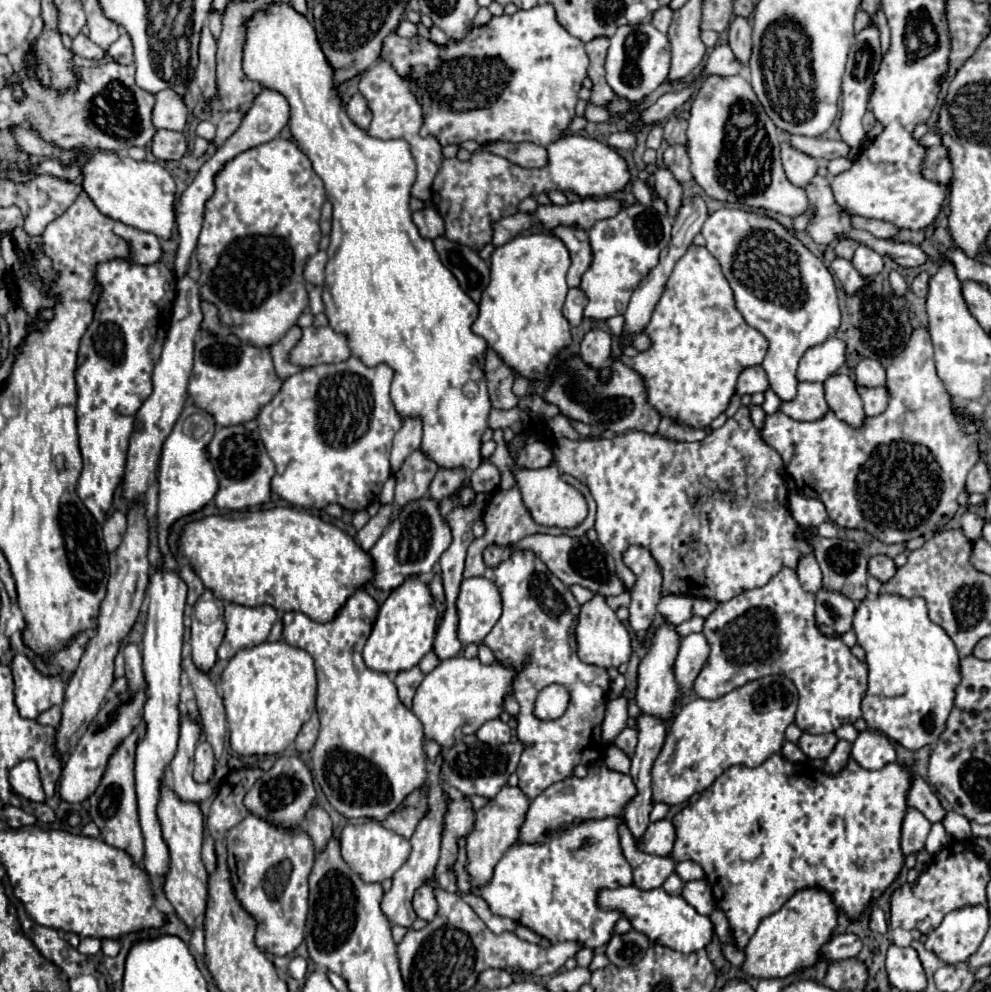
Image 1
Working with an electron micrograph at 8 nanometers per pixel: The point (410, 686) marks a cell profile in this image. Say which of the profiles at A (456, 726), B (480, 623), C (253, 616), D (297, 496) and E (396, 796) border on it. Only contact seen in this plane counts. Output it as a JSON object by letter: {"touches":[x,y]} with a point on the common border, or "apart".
{"A":{"touches":[415,691]},"B":"apart","C":"apart","D":"apart","E":{"touches":[398,695]}}

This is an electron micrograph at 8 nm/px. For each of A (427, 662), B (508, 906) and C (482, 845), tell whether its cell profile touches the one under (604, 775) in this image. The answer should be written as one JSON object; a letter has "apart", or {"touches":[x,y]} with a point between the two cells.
{"A":"apart","B":{"touches":[568,828]},"C":{"touches":[523,821]}}

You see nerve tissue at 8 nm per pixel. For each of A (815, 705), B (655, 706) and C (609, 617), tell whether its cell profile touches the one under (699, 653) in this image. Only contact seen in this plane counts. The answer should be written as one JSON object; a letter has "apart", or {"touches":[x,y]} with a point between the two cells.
{"A":{"touches":[704,663]},"B":{"touches":[673,670]},"C":"apart"}

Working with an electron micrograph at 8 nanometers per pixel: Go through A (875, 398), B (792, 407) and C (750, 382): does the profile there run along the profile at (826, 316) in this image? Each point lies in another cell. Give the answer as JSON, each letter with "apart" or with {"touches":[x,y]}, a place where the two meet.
{"A":"apart","B":{"touches":[794,395]},"C":{"touches":[766,374]}}

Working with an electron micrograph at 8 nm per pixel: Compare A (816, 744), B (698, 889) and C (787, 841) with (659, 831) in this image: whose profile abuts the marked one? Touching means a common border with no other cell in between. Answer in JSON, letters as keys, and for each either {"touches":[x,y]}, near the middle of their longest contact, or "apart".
{"A":"apart","B":"apart","C":{"touches":[675,836]}}

